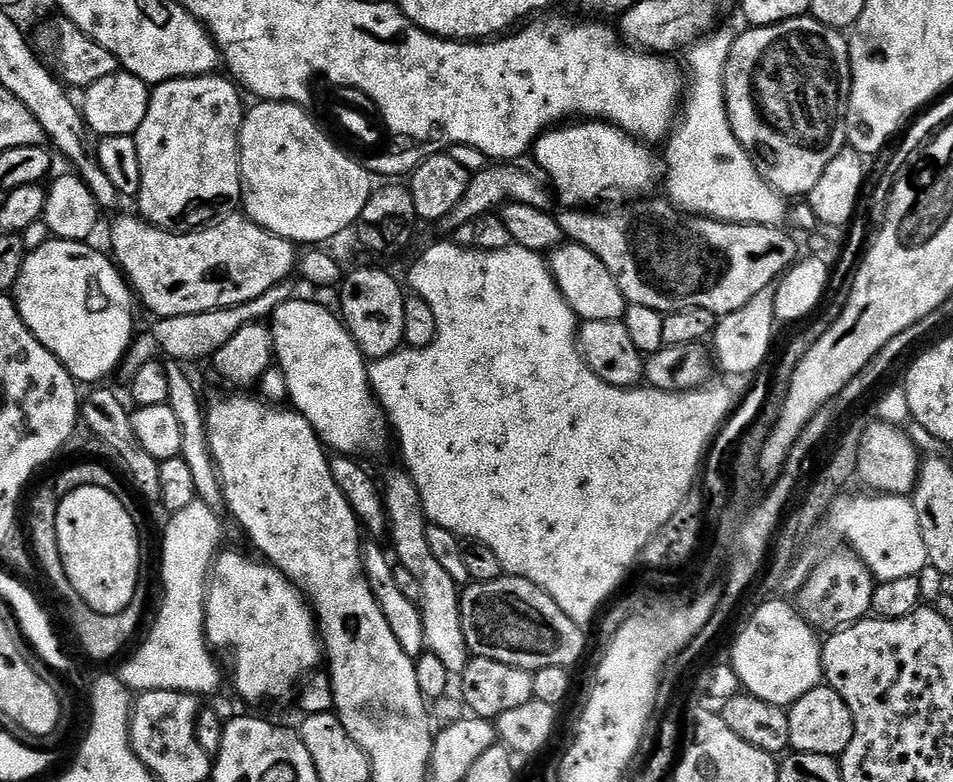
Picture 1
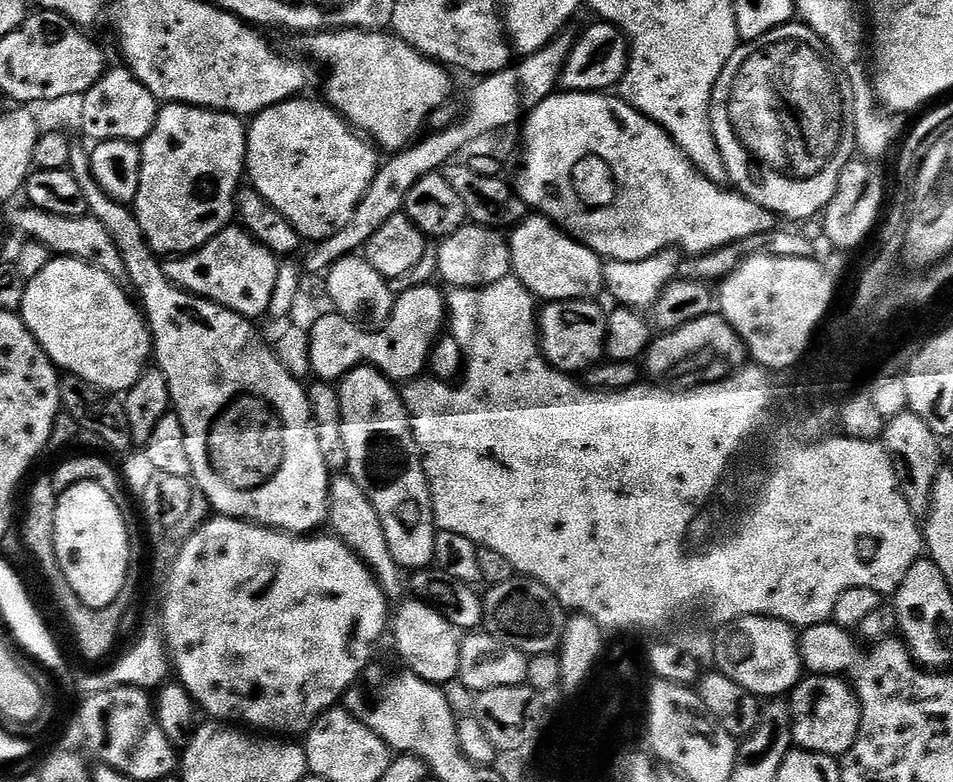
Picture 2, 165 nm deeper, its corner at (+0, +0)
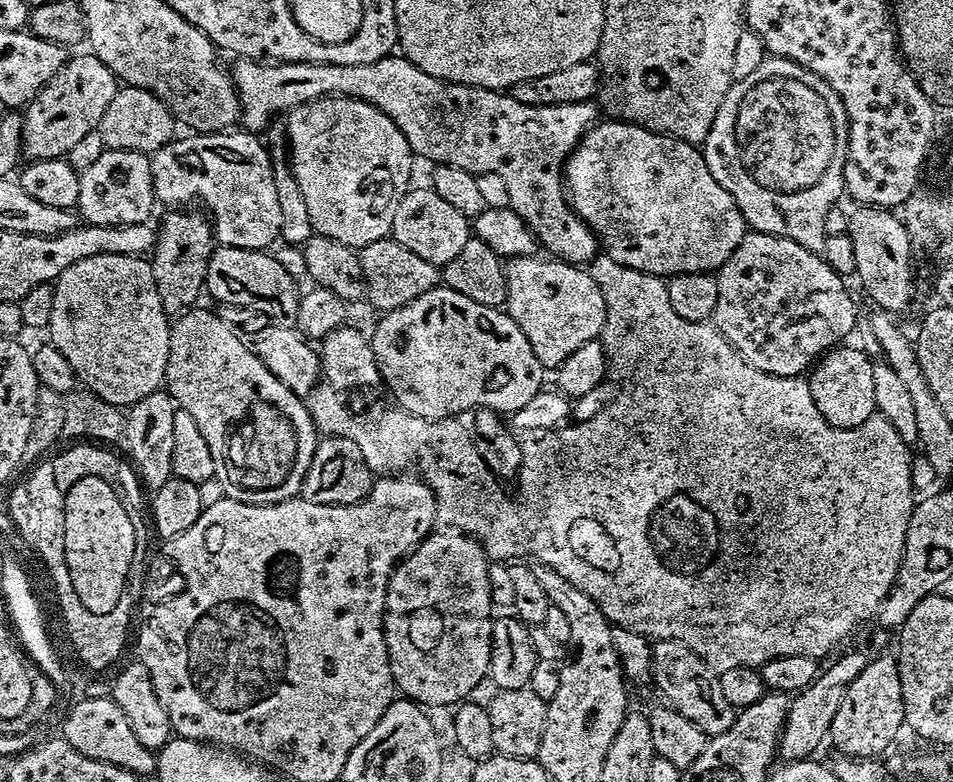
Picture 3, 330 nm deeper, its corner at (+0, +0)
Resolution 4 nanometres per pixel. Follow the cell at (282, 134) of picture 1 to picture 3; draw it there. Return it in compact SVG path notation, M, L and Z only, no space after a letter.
M351 96L314 100L293 108L287 119L292 172L302 186L313 229L353 250L389 239L394 214L414 184L414 153L406 134L382 110Z

